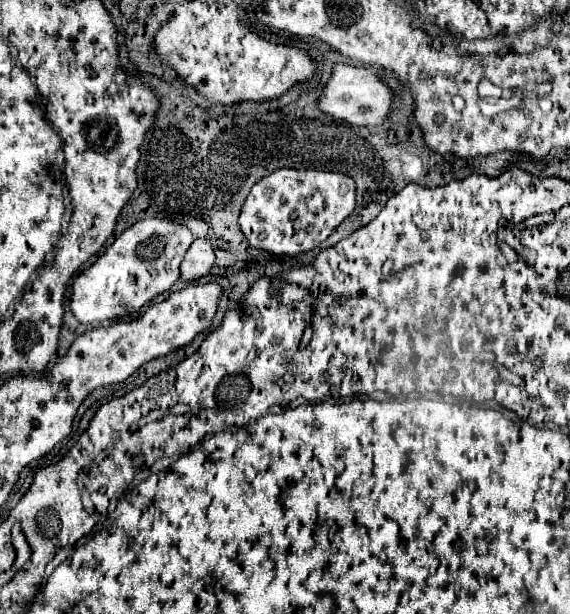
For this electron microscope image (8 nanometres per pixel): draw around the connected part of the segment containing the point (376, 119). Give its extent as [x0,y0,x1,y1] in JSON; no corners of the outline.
[316,63,392,125]

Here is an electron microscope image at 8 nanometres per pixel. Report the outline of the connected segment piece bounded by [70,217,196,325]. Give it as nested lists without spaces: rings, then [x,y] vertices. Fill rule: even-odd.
[[[150,217],[134,223],[116,237],[112,247],[94,265],[74,279],[70,299],[74,317],[84,325],[100,325],[140,313],[144,305],[160,293],[170,291],[180,279],[180,263],[194,239],[186,225],[168,219]]]

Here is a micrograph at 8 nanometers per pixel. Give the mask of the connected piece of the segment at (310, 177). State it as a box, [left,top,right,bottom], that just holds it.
[240,169,356,257]

